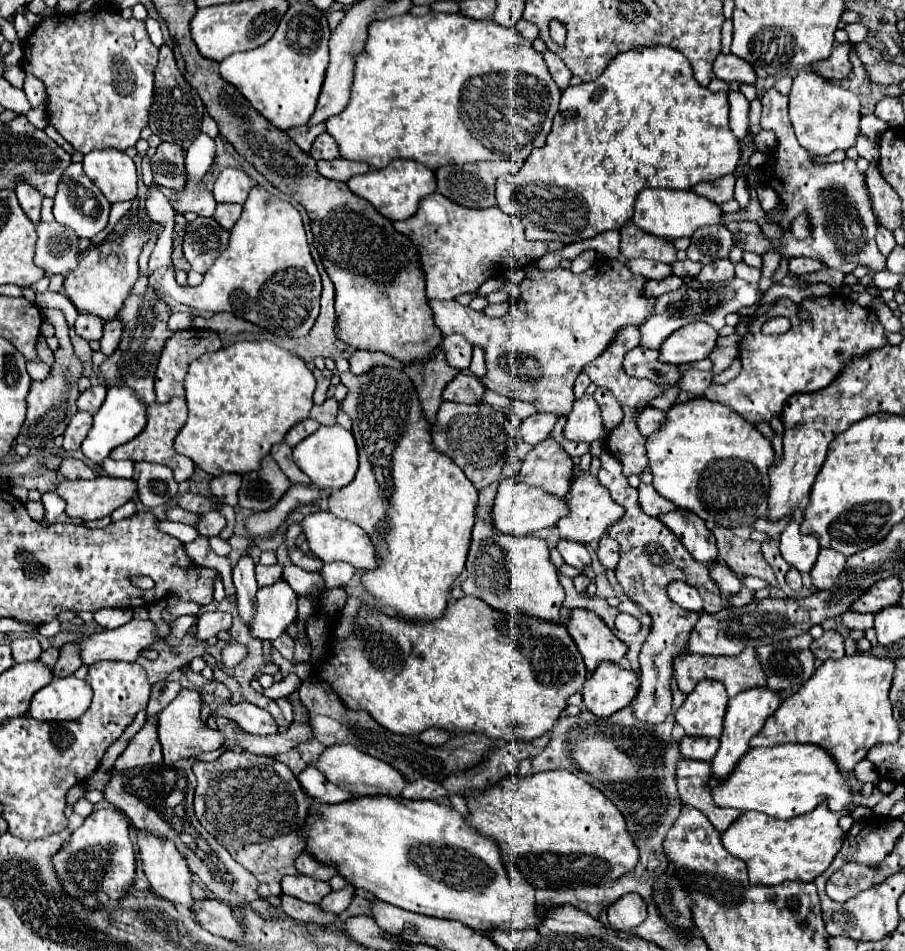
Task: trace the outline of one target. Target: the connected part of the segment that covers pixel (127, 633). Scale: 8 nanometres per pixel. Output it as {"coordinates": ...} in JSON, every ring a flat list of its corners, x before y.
{"coordinates":[[131,620,121,628,97,632,77,644,81,648,83,664,91,666,101,660,135,662,139,650,147,648,153,640,157,640,157,634,151,620]]}

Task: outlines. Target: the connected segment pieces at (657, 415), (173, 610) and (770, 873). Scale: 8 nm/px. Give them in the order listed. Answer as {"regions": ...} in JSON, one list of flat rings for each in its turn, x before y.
{"regions":[[[651,406,645,408,637,418,637,428,645,438,651,436,653,432,657,432,657,428,661,428,661,424,665,424,665,412,651,408]],[[169,599,166,601,168,611,174,617,179,617,183,615,198,615,199,614,199,606,195,602,188,602,188,601,178,601]],[[819,804,807,816,795,816,793,820,769,820,759,812,743,812,723,834,723,846,749,868,751,884,775,886,785,880,813,882,827,870,835,854,843,844,843,830,839,828,837,812,831,812,827,804]]]}

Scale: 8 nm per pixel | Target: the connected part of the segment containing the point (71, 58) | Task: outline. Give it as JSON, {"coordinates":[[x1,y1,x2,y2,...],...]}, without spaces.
{"coordinates":[[95,6,89,12,55,14,43,18,33,34,25,40,23,72,39,78,47,88,47,118,49,124,77,152,89,154,93,148,127,150,135,146,141,130,147,126,149,108,153,102,153,72,159,50,151,44,145,24,131,18,125,20,119,12]]}

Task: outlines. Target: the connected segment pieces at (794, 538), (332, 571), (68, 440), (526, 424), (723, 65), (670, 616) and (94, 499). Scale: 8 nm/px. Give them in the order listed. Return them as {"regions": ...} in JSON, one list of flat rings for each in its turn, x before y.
{"regions":[[[797,520,787,522,787,528,783,530,779,544,781,544,781,554,787,560,787,564,797,568,799,572,809,572,813,568,819,548,821,548,815,536,799,532]],[[331,562,331,564,323,566,321,576,323,576,327,588,341,588,341,586,345,586,353,578,353,572,355,572,355,568,351,564]],[[77,412,73,420,69,422,65,434,63,434,63,450,79,450,81,442,85,440,89,428,93,424,93,416,87,412]],[[537,412,537,414,529,416,527,420,523,420,523,424,521,424,521,438,535,446,535,444,543,442,549,436,549,432,553,430,557,420,559,420,557,414]],[[721,54,717,56,713,64,713,72,717,78,725,82,743,82,743,84,755,84,757,76,749,62,733,56,733,54]],[[609,452,601,454,601,468,599,468,599,482,611,492,613,500,625,508,625,514,609,526,607,536,615,538,621,546,621,560,615,568,617,580,623,586,625,594,633,598,637,606,641,606,653,620,653,628,643,644,639,662,641,662,641,686,639,694,633,700,635,716,639,720,645,720,649,724,659,724,667,718,671,712,671,678,673,678,673,656,685,652,685,640,689,640,689,628,697,624,697,616,701,612,691,612,681,608,679,604,671,602,667,596,667,586,673,580,683,580,699,590,703,598,703,612,719,612,723,608,721,592,715,584,715,580,709,576,709,568,701,562,697,562,687,548,681,544,681,540,659,522,659,518,647,516,639,502,637,502,637,488,631,488,621,462,611,456]],[[97,476,93,480,63,480,55,486,55,492,67,502,67,516,99,520,129,502,135,488,133,480]]]}

